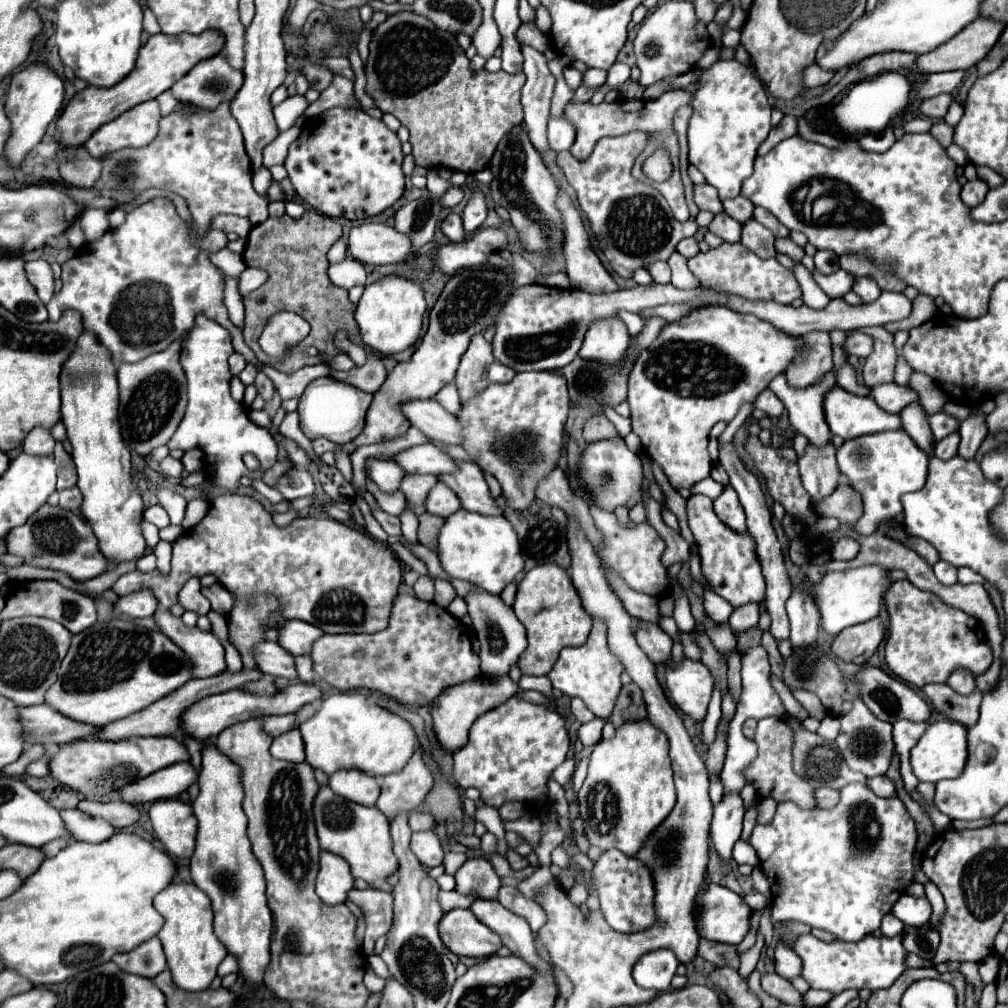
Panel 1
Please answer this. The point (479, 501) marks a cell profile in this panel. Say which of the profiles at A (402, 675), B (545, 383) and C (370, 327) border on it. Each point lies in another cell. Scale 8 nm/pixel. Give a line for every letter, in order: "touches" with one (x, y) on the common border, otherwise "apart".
A: apart
B: touches (478, 466)
C: apart

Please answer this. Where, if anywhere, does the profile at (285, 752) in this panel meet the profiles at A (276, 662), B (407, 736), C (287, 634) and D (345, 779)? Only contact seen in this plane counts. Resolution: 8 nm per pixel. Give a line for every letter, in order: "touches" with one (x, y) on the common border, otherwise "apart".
A: apart
B: touches (303, 743)
C: apart
D: apart

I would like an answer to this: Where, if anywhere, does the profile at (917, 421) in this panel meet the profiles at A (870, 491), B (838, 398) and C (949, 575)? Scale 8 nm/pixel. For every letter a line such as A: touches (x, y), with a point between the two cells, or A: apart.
A: touches (916, 443)
B: touches (900, 420)
C: apart

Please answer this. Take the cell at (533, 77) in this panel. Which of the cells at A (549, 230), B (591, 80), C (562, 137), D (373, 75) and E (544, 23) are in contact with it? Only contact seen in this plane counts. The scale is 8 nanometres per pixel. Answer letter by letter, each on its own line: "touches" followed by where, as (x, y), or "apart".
A: touches (532, 143)
B: apart
C: touches (546, 134)
D: touches (520, 95)
E: apart

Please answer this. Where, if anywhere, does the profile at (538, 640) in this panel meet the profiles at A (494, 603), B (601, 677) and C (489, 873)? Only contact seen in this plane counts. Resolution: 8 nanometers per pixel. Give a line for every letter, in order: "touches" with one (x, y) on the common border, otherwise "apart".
A: touches (525, 632)
B: touches (572, 646)
C: apart

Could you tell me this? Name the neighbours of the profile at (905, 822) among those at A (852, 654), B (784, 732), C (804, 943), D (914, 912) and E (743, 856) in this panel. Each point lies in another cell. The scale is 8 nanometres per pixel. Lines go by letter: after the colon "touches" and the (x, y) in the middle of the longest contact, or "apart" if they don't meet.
A: apart
B: touches (797, 804)
C: touches (854, 941)
D: touches (896, 901)
E: touches (755, 851)

